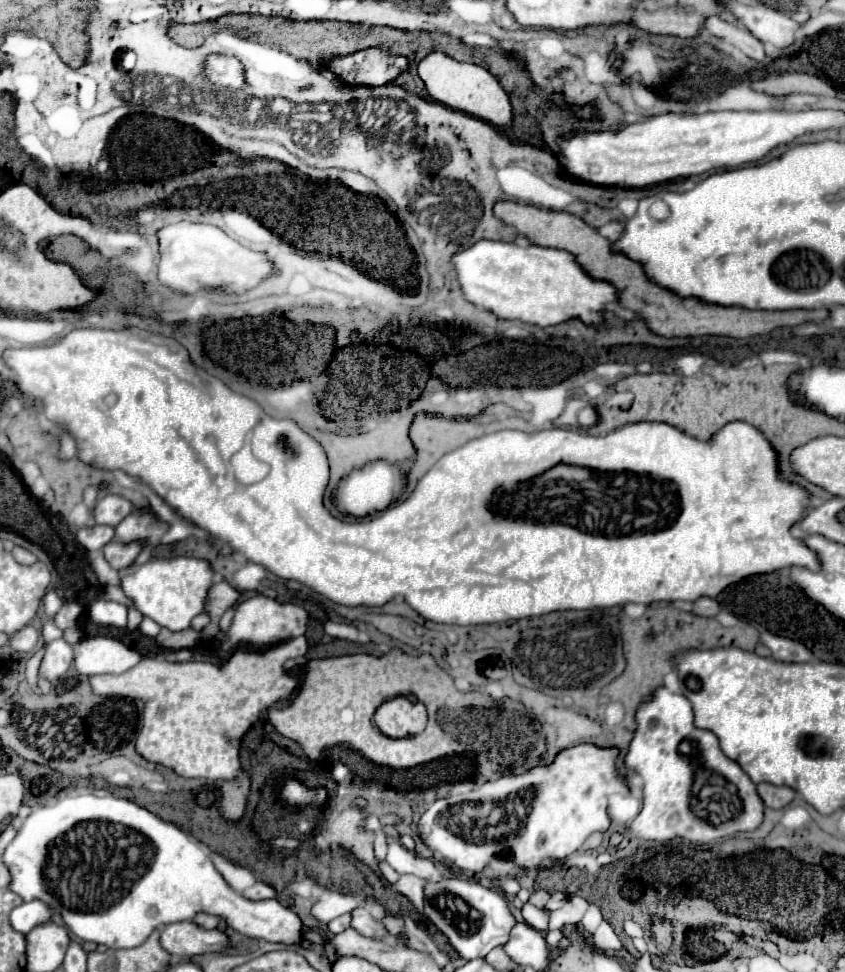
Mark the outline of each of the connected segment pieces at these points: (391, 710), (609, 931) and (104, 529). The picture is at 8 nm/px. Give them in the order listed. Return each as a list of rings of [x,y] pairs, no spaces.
[[[393,697],[385,701],[373,715],[375,727],[391,737],[415,737],[427,727],[427,707],[421,701],[411,701],[409,697]]]
[[[603,921],[599,925],[599,929],[595,931],[593,939],[595,939],[595,947],[601,949],[601,951],[605,951],[605,953],[617,953],[617,951],[623,949],[621,939],[617,937],[617,933],[613,931],[613,927],[607,921]]]
[[[95,525],[95,527],[89,527],[89,529],[79,529],[75,533],[75,537],[87,551],[95,551],[95,549],[101,549],[105,543],[109,543],[113,539],[113,527]]]

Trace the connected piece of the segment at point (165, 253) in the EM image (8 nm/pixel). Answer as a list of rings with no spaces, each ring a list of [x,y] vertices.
[[[177,223],[161,229],[157,235],[161,245],[159,281],[173,291],[195,293],[199,289],[229,289],[235,293],[243,293],[271,273],[271,265],[261,253],[241,247],[237,241],[233,241],[219,227],[213,225]]]

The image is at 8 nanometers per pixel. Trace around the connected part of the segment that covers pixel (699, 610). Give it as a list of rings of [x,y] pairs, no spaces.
[[[701,597],[693,605],[693,613],[701,615],[701,617],[715,617],[719,611],[721,611],[719,601],[717,599],[709,599],[709,597]]]

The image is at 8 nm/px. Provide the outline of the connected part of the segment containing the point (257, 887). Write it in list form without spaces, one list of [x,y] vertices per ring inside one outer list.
[[[261,881],[243,891],[243,895],[245,895],[247,899],[269,899],[271,893],[275,893],[275,889],[269,887],[267,883],[261,883]]]

